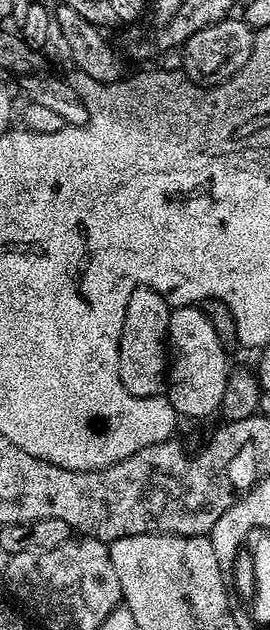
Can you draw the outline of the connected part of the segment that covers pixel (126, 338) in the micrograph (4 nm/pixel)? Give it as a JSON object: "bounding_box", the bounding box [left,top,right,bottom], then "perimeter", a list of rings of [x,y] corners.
{"bounding_box":[119,287,173,397],"perimeter":[[[152,287],[133,289],[125,309],[125,321],[119,338],[119,376],[121,385],[133,397],[153,397],[164,390],[169,378],[169,344],[167,330],[173,307],[168,296],[157,293]]]}

